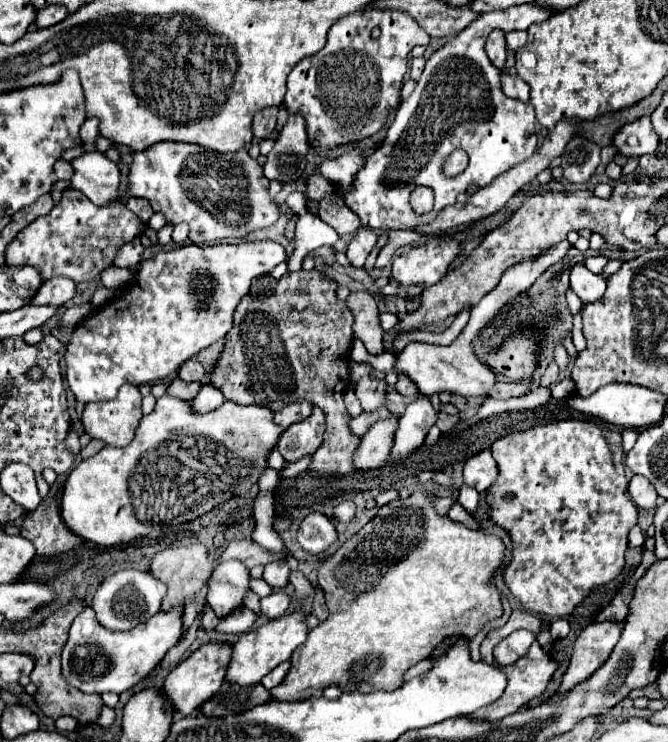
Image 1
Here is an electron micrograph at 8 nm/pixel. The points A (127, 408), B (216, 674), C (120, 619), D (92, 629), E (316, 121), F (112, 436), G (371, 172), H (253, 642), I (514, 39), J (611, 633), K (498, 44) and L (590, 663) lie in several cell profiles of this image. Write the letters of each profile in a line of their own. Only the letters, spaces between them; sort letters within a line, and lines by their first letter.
A F
B
C
D
E
G
H
I
J L
K

